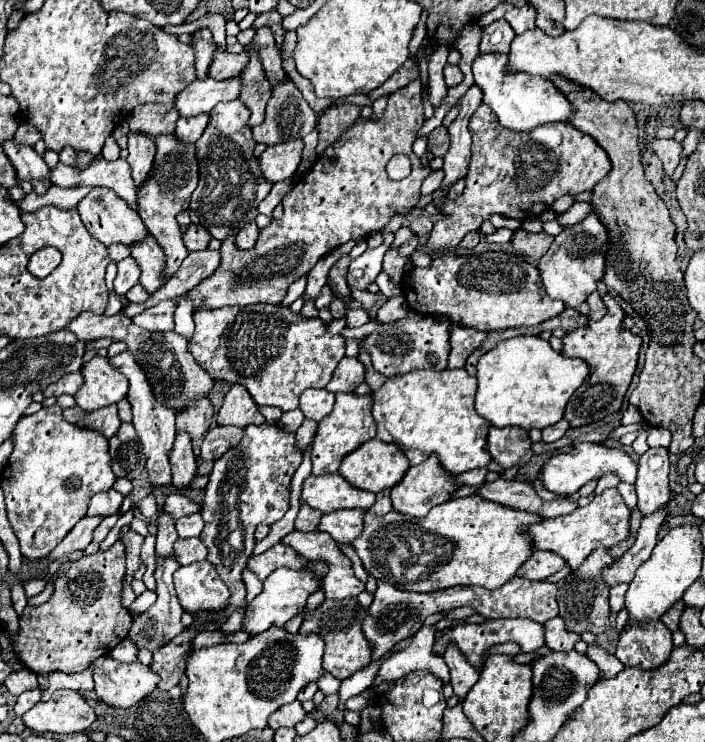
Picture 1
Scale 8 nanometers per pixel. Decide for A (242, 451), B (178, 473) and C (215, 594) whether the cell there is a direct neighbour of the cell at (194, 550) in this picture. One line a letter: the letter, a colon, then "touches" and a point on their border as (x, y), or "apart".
A: touches (204, 545)
B: apart
C: touches (193, 563)

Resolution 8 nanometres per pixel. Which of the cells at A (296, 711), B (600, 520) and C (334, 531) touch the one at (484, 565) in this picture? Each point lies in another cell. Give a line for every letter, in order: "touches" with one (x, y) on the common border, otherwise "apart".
A: apart
B: touches (527, 535)
C: touches (360, 528)

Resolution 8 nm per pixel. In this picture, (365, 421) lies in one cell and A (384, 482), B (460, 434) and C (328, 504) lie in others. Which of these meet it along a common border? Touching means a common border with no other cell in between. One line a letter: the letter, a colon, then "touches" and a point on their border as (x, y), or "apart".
A: touches (353, 452)
B: touches (372, 415)
C: touches (324, 474)

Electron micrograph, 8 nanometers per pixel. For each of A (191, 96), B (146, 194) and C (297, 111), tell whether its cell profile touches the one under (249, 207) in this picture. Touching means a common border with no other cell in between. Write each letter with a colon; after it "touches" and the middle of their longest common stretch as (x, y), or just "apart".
A: touches (223, 102)
B: touches (198, 174)
C: touches (252, 137)

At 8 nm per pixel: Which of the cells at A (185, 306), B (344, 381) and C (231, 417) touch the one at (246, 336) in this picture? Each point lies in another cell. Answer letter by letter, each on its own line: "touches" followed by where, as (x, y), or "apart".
A: touches (193, 322)
B: touches (333, 371)
C: touches (248, 391)

